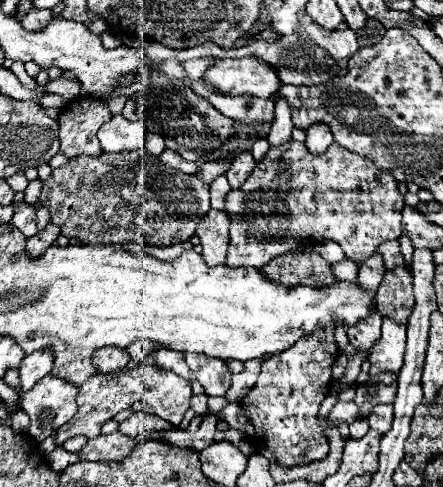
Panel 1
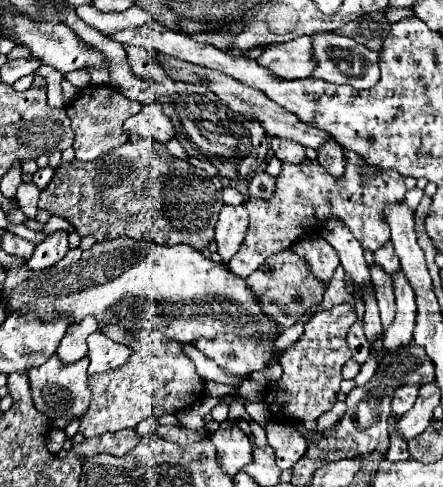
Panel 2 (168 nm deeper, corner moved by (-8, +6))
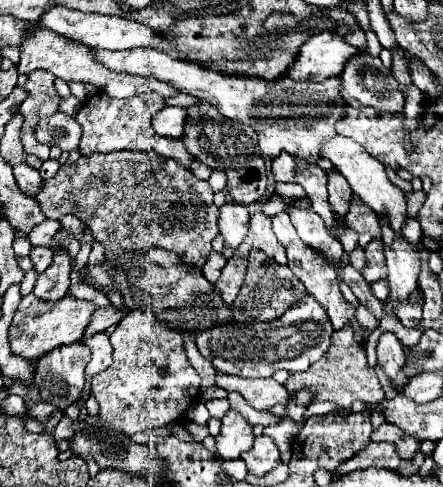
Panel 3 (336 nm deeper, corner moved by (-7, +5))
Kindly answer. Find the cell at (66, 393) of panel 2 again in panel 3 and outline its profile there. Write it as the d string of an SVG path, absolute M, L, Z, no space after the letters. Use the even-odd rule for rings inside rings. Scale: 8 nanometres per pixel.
M75 343L75 345L59 345L55 349L51 349L51 353L45 353L39 361L37 361L37 369L35 369L35 383L39 385L41 397L45 401L51 401L55 405L59 405L63 411L77 403L79 393L85 387L85 367L91 361L91 351L85 343Z

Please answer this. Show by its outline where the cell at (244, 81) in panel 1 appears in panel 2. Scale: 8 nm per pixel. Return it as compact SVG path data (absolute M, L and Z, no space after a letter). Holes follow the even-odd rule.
M300 36L284 44L266 44L258 56L258 64L280 80L308 78L314 68L312 40L310 36Z

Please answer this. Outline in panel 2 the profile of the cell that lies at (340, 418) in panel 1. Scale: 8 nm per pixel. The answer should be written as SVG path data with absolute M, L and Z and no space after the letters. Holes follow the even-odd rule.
M270 420L265 427L268 444L276 452L276 463L283 470L292 469L305 454L307 440L291 423Z

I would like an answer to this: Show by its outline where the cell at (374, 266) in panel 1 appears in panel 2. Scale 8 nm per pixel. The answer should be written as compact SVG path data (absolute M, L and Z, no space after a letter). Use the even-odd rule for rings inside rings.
M372 264L370 272L372 272L374 286L376 286L376 300L378 300L378 306L380 306L382 326L386 328L394 318L394 284L392 284L392 276L386 274L384 268L380 268L378 264Z

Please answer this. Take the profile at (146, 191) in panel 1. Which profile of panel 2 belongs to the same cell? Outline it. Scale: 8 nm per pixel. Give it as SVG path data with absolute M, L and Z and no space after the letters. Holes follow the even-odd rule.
M128 140L94 162L62 162L54 170L48 188L42 190L38 206L68 220L80 236L92 234L98 242L128 236L134 240L152 240L156 244L192 244L202 250L214 238L214 224L222 208L222 182L220 176L208 174L206 178L194 166L190 170L190 162L186 160L174 160L166 146L156 140Z

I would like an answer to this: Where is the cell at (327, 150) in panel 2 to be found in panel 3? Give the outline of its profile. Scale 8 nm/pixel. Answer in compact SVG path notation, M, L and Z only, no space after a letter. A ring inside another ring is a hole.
M337 169L331 171L329 173L329 205L331 205L331 211L337 221L345 219L351 197L353 197L353 191L347 185L347 181L343 179L343 175Z

